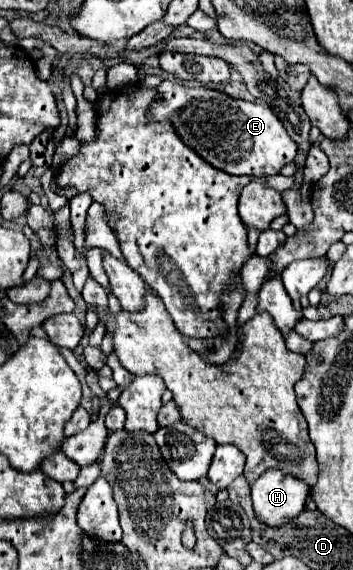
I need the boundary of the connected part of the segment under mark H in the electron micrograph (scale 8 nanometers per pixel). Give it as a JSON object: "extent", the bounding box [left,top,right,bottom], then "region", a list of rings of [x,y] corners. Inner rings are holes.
{"extent":[252,469,308,525],"region":[[[280,469],[264,471],[252,485],[252,503],[256,517],[266,525],[282,525],[304,509],[308,483]]]}

